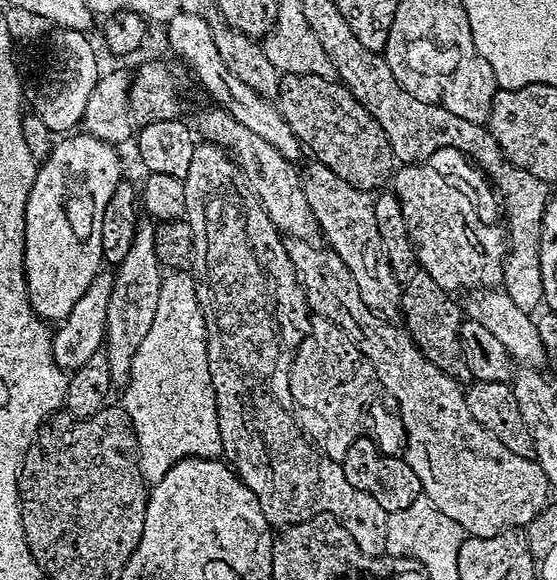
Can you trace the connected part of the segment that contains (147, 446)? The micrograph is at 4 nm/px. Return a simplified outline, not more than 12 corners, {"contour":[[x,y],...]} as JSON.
{"contour":[[190,273],[163,279],[121,405],[144,463],[223,453]]}

